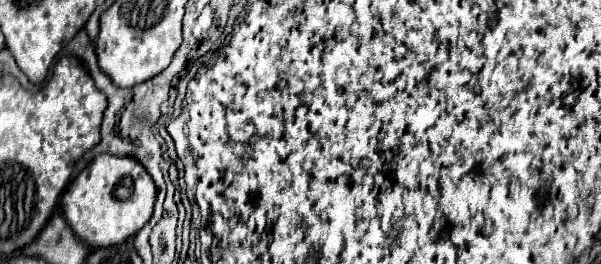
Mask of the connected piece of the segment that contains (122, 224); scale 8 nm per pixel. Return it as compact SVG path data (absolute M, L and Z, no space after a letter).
M104 154L94 158L66 188L60 208L74 234L90 248L120 244L140 232L152 218L156 186L136 158Z

